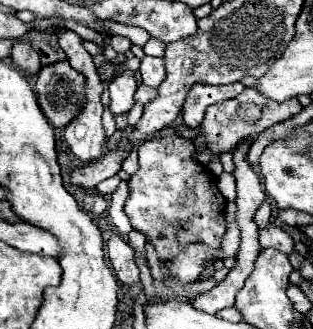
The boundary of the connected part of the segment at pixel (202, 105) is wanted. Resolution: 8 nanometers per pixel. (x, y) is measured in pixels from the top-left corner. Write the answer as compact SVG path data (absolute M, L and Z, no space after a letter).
M241 82L235 84L225 84L225 86L211 86L211 84L193 84L193 88L189 90L181 116L185 126L189 128L199 128L205 116L207 106L235 98L237 94L241 94L245 90L245 86Z

